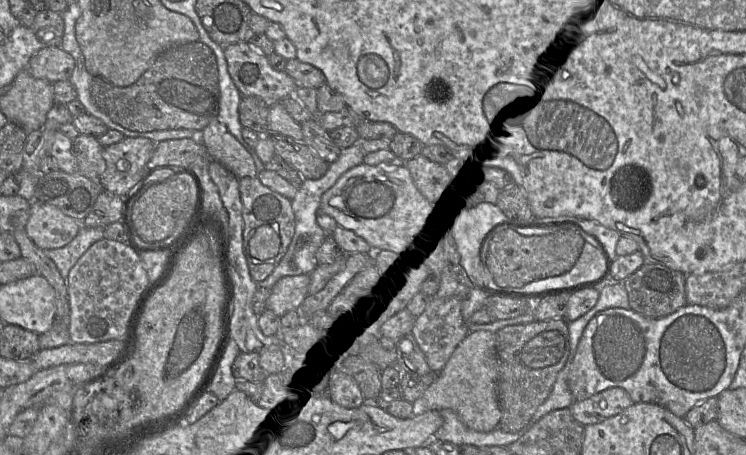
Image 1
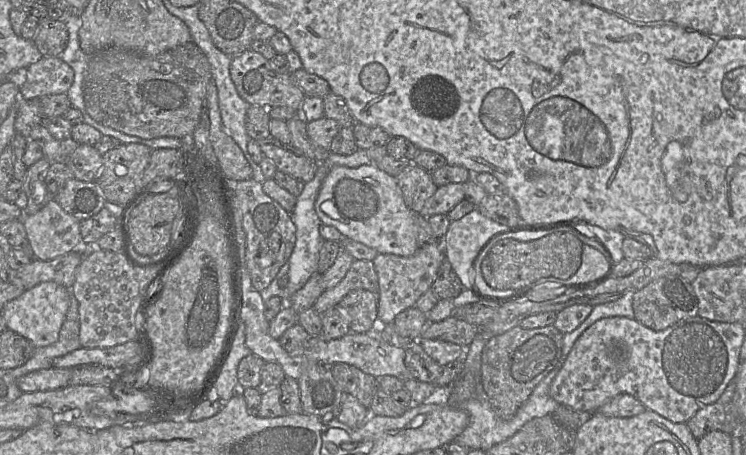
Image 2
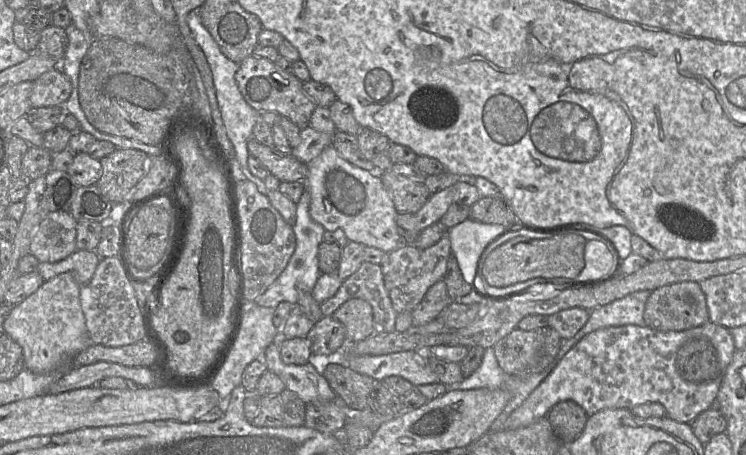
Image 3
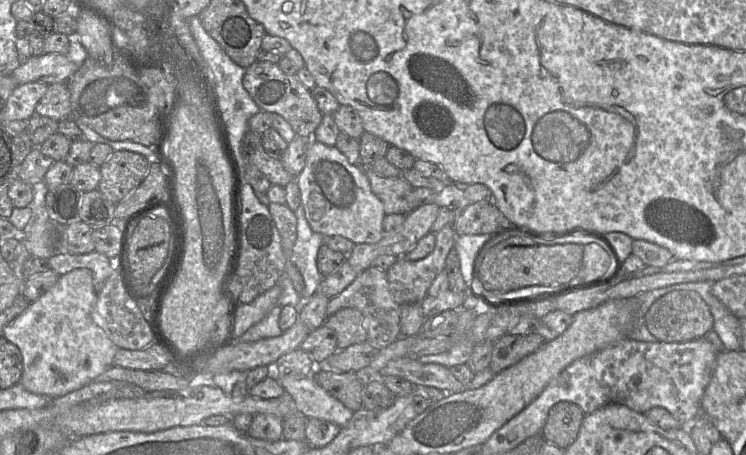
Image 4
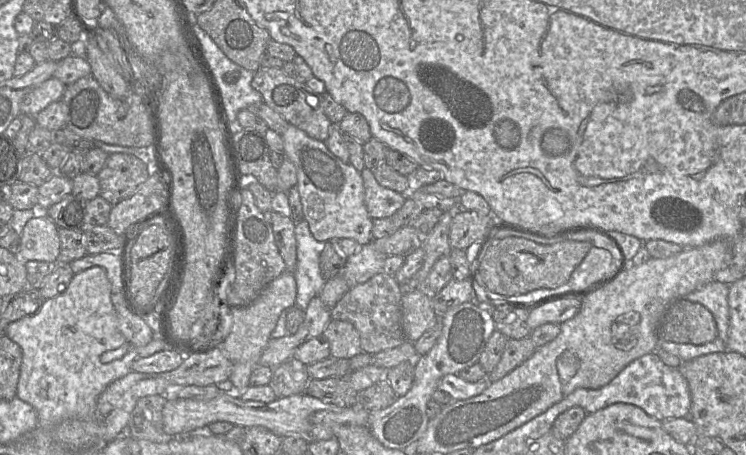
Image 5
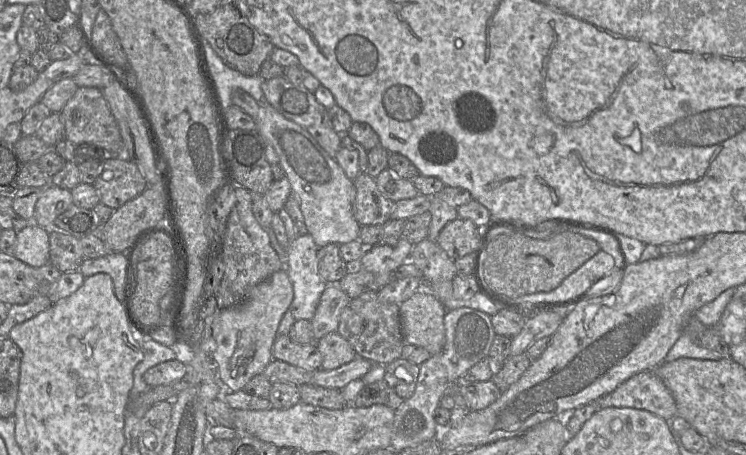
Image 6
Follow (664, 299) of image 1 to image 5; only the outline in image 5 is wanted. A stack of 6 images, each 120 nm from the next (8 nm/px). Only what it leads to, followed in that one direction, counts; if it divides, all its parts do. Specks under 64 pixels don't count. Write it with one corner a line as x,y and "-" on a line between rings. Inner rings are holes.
680,298
665,311
658,337
675,343
702,345
718,336
713,314
702,304

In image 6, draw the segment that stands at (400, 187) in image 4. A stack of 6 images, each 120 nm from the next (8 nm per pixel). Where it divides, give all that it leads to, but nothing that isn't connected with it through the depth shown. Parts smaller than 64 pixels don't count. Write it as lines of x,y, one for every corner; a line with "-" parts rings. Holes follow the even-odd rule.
366,172
353,181
356,189
353,214
357,222
361,226
384,225
391,219
395,202
379,191
376,180

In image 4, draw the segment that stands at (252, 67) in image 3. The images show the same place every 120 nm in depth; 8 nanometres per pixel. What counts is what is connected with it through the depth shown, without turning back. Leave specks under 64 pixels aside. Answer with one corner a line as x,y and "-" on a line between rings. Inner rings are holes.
255,61
245,69
242,84
260,110
282,116
293,128
297,136
313,137
321,123
323,114
311,94
296,75
287,75
277,63

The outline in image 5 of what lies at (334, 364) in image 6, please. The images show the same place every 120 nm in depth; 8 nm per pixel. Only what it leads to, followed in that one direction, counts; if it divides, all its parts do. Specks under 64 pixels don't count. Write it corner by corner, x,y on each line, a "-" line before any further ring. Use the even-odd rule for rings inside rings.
331,319
322,335
330,344
332,357
350,359
362,352
358,331
350,322

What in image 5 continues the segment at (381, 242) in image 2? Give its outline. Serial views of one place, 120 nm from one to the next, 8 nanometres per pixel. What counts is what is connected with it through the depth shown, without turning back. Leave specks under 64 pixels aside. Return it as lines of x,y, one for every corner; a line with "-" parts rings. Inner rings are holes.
289,124
281,134
284,155
296,168
297,189
303,209
303,217
313,237
320,242
351,238
359,246
372,241
373,219
365,205
365,191
361,172
351,163
345,163
327,148
324,141
308,136

